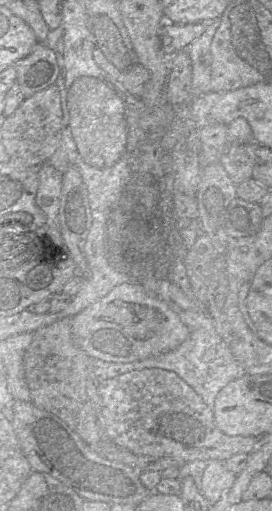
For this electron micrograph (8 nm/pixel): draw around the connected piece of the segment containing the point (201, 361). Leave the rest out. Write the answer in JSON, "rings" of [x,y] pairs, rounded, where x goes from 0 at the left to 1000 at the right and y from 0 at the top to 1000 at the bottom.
{"rings":[[[750,605],[669,609],[658,614],[691,640],[699,656],[640,685],[485,708],[426,710],[335,701],[331,736],[364,746],[426,738],[441,732],[529,720],[588,720],[647,730],[746,781],[761,795],[783,796],[798,771],[849,746],[886,738],[893,722],[868,705],[846,679],[794,648],[783,626]]]}

